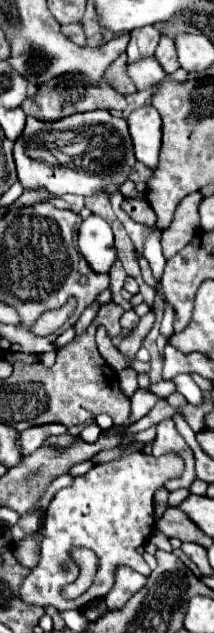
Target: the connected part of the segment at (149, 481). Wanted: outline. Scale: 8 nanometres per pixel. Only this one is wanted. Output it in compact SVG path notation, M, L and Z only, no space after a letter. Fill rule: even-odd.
M137 451L109 463L99 463L85 475L75 477L75 483L61 489L47 507L41 561L37 565L37 589L33 589L33 595L23 595L23 601L39 607L53 605L59 611L83 611L91 601L105 597L113 589L115 571L119 565L129 565L131 569L149 575L151 569L137 553L137 547L145 545L147 537L151 537L151 531L155 527L155 491L163 487L169 479L177 479L181 471L181 455L153 457ZM75 545L93 549L99 557L99 569L93 585L81 597L65 599L61 587L73 583L79 575L79 567L69 557L69 549Z

